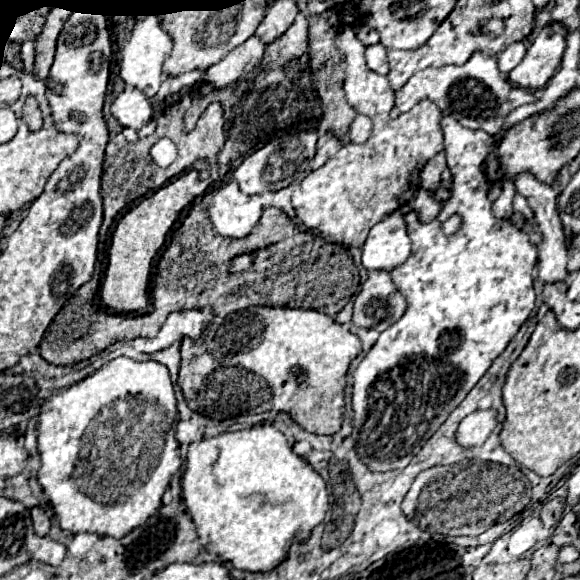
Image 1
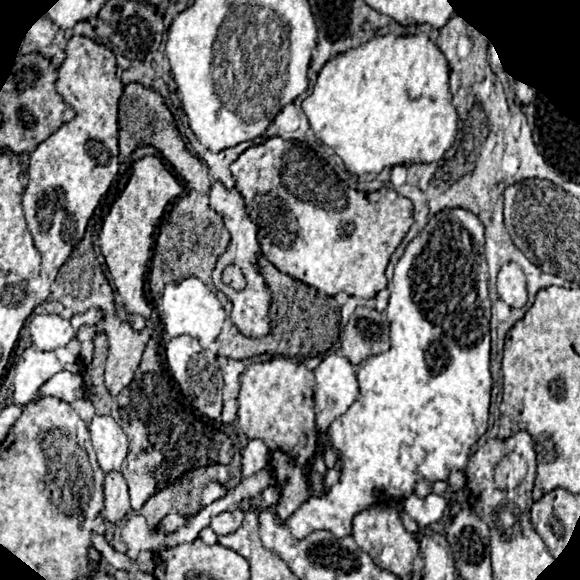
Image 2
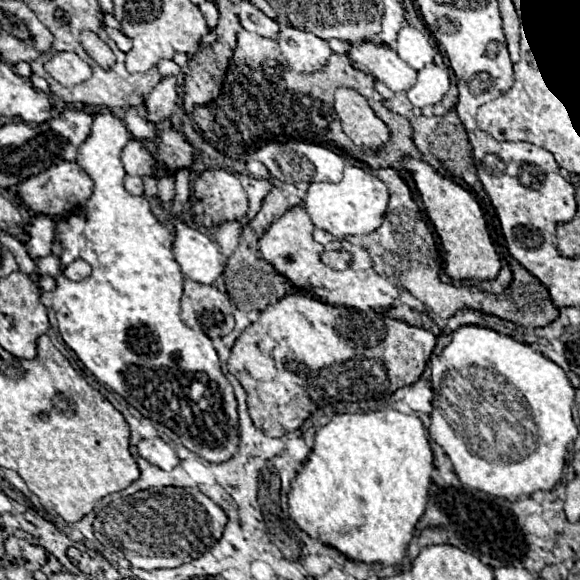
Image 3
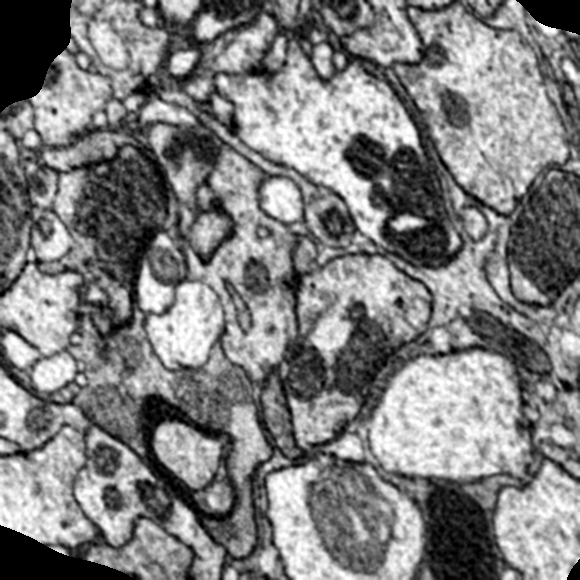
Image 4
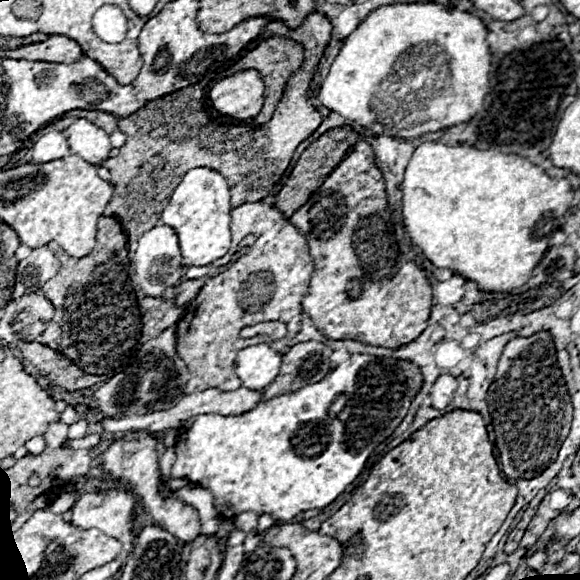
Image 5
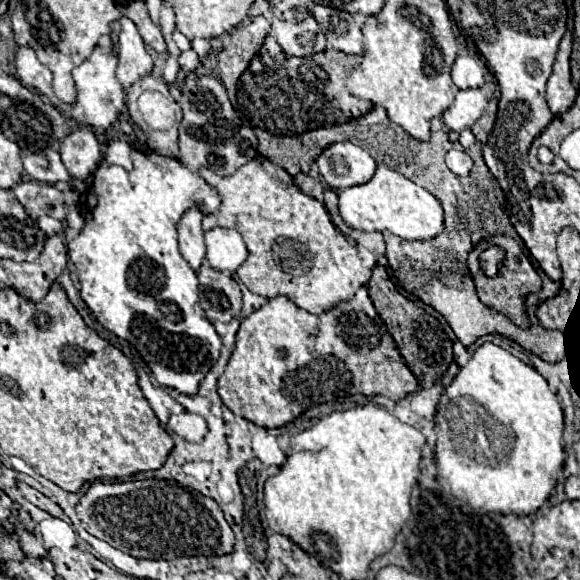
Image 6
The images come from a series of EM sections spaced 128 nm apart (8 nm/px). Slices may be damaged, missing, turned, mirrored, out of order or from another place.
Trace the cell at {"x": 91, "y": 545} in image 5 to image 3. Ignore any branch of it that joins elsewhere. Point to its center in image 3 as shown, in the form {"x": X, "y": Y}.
{"x": 14, "y": 28}

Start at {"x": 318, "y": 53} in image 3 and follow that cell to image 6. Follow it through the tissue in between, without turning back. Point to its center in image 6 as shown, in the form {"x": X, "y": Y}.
{"x": 342, "y": 32}

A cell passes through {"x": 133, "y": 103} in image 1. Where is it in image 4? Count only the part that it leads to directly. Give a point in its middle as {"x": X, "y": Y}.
{"x": 53, "y": 375}

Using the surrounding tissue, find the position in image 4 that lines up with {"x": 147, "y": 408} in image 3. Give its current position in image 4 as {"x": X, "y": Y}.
{"x": 441, "y": 185}

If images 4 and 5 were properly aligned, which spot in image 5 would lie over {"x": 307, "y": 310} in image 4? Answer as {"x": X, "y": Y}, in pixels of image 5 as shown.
{"x": 313, "y": 276}

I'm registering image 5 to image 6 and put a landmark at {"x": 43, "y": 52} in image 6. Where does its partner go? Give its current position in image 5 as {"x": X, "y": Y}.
{"x": 85, "y": 565}

